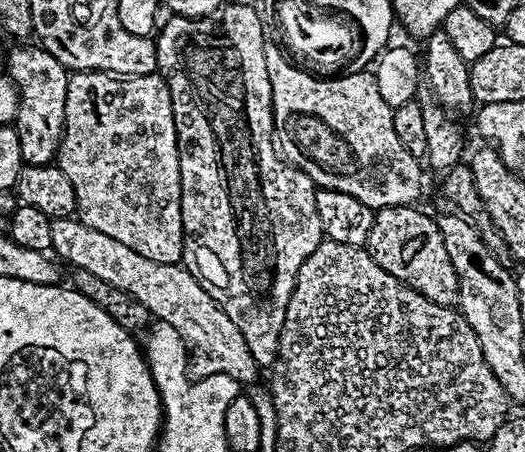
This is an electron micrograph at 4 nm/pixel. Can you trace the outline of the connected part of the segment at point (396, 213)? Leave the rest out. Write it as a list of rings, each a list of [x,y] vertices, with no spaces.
[[[415,206],[378,209],[365,247],[377,266],[381,266],[381,270],[393,274],[393,278],[397,278],[426,300],[431,300],[442,308],[458,305],[457,274],[453,270],[453,262],[449,262],[445,242],[441,242],[438,223],[417,209]]]

